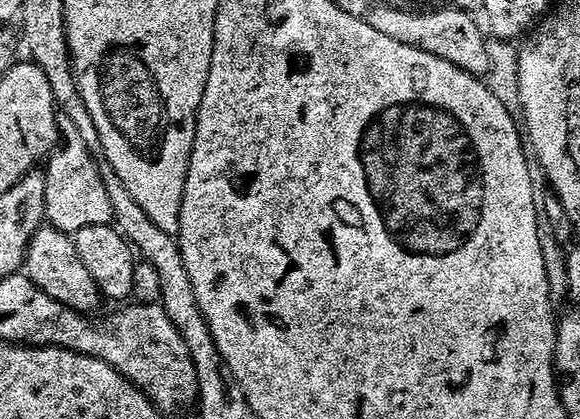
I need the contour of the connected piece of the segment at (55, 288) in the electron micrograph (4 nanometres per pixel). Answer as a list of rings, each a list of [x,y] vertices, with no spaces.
[[[43,226],[31,238],[27,246],[24,272],[45,294],[79,313],[90,314],[100,302],[101,293],[95,284],[95,276],[88,274],[84,262],[80,262],[80,254],[73,239],[67,233],[59,232],[57,227]]]

